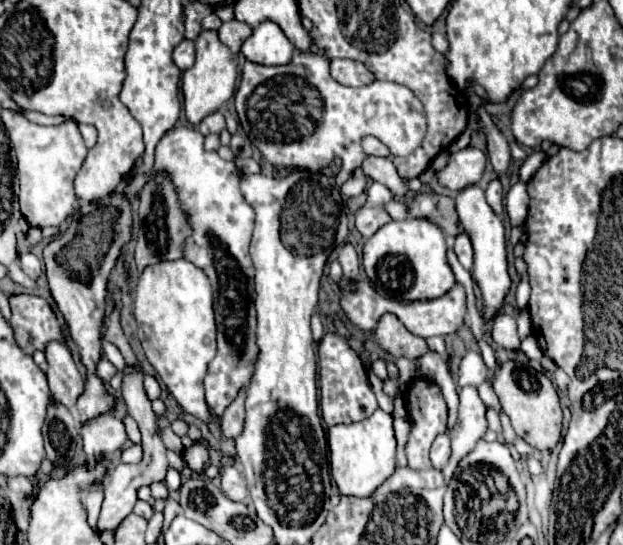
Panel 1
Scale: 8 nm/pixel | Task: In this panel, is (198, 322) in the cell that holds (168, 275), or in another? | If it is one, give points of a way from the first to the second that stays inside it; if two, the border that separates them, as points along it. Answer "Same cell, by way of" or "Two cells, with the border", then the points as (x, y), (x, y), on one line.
Same cell, by way of (184, 298)

